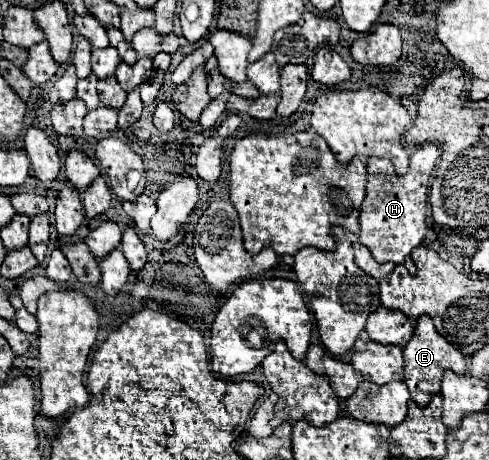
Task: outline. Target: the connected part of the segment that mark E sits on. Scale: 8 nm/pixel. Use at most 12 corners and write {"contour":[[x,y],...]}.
{"contour":[[416,322],[404,346],[404,382],[426,406],[446,370],[466,372],[466,358],[436,332]]}

